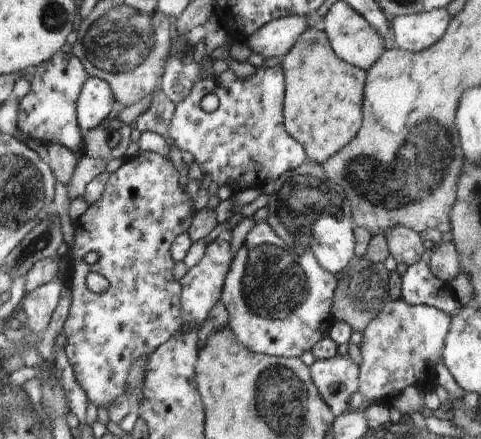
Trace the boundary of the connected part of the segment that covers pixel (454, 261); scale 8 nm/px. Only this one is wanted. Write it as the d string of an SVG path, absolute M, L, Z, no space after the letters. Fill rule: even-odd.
M453 240L441 242L436 248L436 250L433 250L432 258L430 258L430 271L439 280L450 283L463 271L459 250Z

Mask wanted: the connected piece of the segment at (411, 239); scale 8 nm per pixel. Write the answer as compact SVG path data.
M396 226L384 234L389 254L396 259L396 263L404 263L410 267L420 262L424 254L420 234L406 226Z

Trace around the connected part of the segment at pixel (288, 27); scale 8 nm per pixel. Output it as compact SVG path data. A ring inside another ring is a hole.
M289 15L272 20L246 42L254 53L260 53L266 59L277 56L283 60L308 28L306 16Z

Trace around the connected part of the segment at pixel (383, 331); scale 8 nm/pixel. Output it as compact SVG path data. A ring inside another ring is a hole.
M401 299L392 300L382 308L378 316L366 326L359 345L361 362L358 364L358 392L370 403L370 406L380 402L388 394L396 396L400 390L415 386L416 376L418 376L418 388L428 385L430 368L434 368L434 376L436 376L436 366L440 364L440 358L443 358L444 340L450 335L453 322L454 317L450 313L427 305L410 305Z

